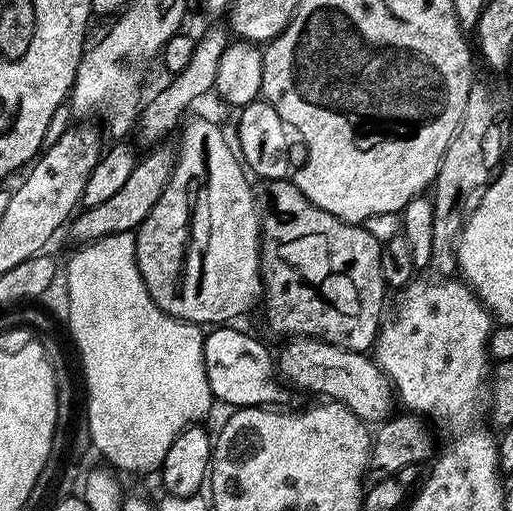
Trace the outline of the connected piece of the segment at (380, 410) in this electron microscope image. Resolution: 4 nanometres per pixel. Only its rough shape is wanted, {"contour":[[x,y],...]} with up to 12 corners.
{"contour":[[294,336],[275,369],[369,425],[395,388],[368,354]]}

